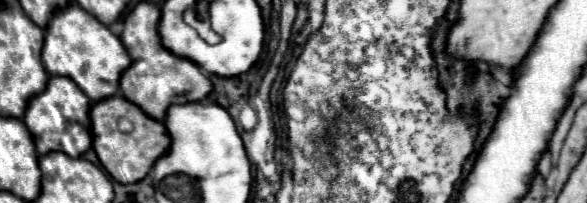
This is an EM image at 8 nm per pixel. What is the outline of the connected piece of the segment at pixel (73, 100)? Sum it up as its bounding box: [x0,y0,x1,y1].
[24,76,92,158]

